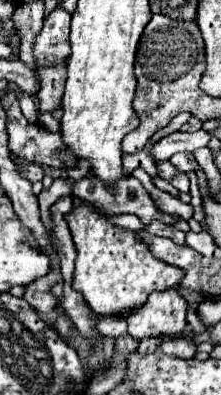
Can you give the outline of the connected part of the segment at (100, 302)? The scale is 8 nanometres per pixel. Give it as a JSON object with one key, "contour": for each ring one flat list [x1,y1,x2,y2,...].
{"contour":[[79,205,67,213,67,225,77,249,73,289,85,297,87,305,99,317,121,317,127,311,139,309,153,291,165,291,179,285,183,271,155,261,147,245,143,245,133,231,115,227,99,215,97,209,87,205]]}

